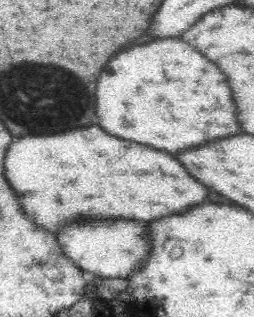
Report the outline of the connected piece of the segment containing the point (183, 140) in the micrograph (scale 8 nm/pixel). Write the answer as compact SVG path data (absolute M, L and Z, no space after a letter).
M178 38L154 40L116 54L100 72L96 86L98 126L122 140L152 146L162 152L190 150L204 142L238 134L236 110L224 74L216 64L204 58L196 48Z

